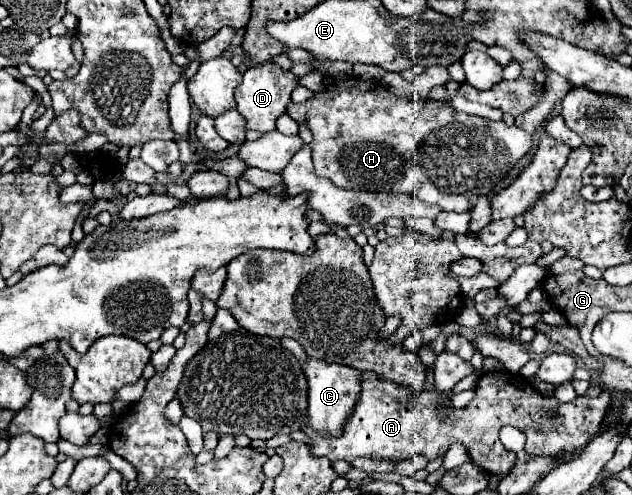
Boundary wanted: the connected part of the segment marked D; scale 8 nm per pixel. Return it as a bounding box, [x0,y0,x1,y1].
[235,62,299,132]

